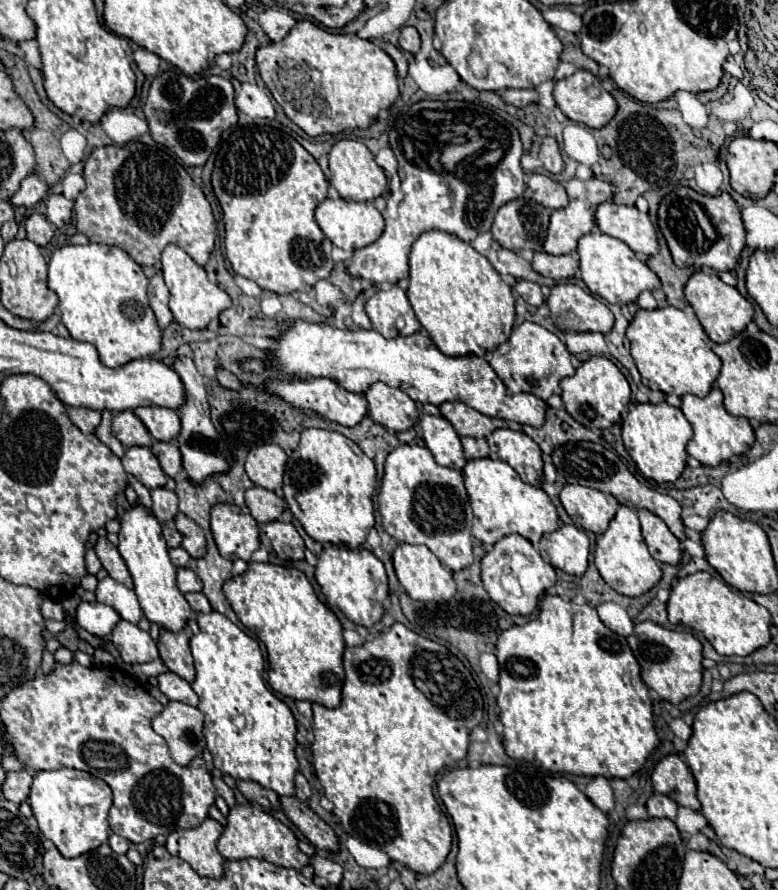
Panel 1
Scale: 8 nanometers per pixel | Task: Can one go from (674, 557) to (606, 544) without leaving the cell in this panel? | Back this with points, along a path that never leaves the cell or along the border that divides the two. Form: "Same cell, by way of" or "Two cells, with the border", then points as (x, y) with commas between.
Two cells, with the border (637, 511), (642, 536), (646, 541), (646, 546), (648, 547), (648, 550), (650, 551), (652, 558), (654, 558), (654, 560), (657, 560), (661, 565)

